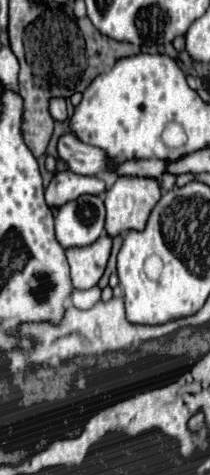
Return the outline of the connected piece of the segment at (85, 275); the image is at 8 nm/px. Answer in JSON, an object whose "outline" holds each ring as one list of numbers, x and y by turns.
{"outline":[[102,234,90,246,66,250,70,264,70,278,76,290,88,290,98,284,110,256,110,248,112,248,112,238,108,234]]}

